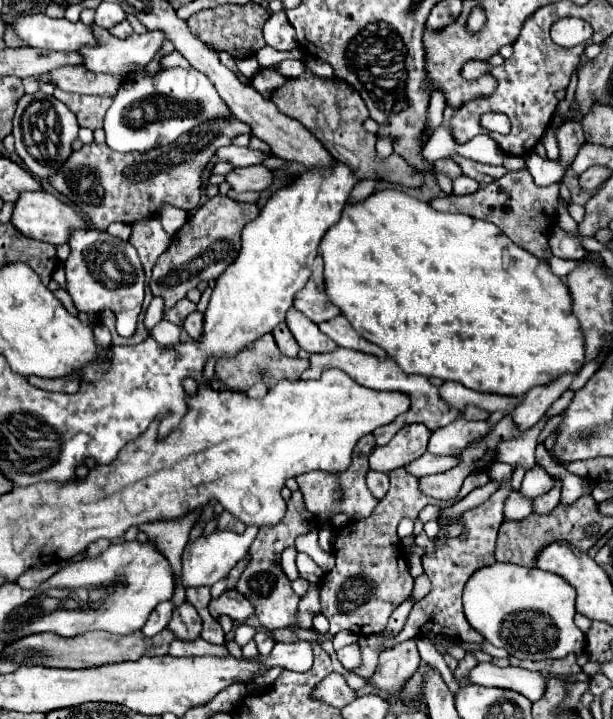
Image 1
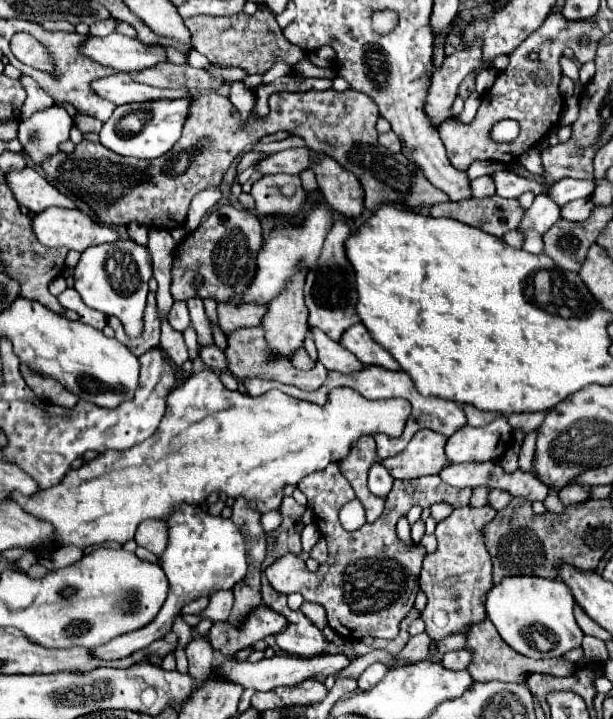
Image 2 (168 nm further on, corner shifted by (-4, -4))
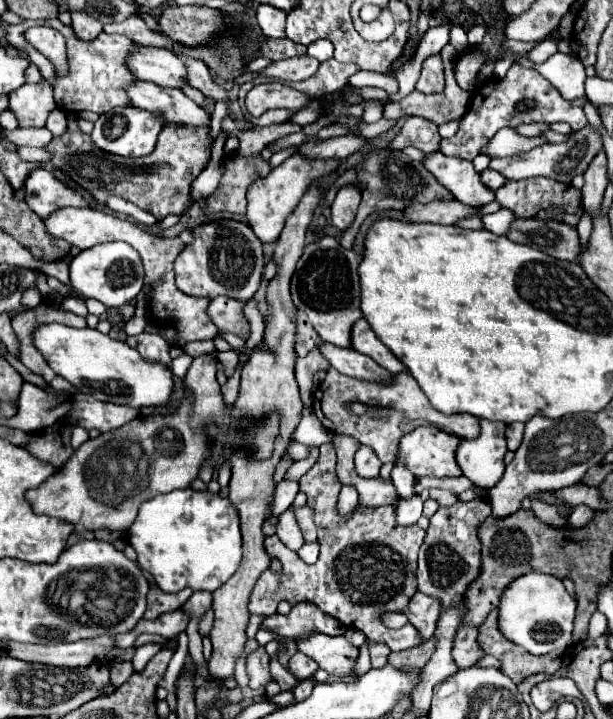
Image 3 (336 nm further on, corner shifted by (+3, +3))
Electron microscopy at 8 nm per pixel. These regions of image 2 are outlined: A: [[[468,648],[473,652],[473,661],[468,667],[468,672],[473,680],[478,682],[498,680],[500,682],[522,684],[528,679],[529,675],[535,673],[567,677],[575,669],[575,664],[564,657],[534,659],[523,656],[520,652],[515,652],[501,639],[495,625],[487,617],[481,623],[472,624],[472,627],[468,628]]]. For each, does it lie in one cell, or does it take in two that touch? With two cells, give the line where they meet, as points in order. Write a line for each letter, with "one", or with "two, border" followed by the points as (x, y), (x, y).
A: one

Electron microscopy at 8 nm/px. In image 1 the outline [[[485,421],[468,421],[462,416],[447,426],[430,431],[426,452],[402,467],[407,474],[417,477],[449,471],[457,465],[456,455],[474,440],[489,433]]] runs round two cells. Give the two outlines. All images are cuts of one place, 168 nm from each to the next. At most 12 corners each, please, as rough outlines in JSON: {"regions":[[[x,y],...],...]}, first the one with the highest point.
{"regions":[[[462,416],[430,431],[426,451],[458,455],[489,433],[485,421]],[[426,451],[402,469],[419,479],[449,471],[454,455],[436,456]]]}

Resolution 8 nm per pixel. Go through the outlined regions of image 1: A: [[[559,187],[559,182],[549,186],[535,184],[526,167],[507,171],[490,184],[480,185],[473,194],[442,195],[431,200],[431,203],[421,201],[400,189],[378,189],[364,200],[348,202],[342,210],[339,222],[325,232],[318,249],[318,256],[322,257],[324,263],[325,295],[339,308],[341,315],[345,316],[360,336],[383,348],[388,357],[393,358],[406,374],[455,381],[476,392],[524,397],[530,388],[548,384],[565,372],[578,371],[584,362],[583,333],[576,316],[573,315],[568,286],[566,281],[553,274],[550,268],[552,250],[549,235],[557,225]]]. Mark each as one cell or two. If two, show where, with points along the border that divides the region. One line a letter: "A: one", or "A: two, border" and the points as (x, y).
A: two, border (430, 205), (438, 211), (467, 213), (494, 223), (517, 245), (549, 265)

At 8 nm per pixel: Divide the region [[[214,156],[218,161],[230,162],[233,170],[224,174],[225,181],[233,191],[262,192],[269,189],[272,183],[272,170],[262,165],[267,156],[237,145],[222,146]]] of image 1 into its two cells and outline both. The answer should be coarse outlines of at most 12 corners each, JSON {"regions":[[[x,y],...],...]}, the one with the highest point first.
{"regions":[[[237,145],[222,146],[214,156],[233,167],[262,164],[267,156]],[[262,164],[224,174],[233,191],[262,192],[272,170]]]}

